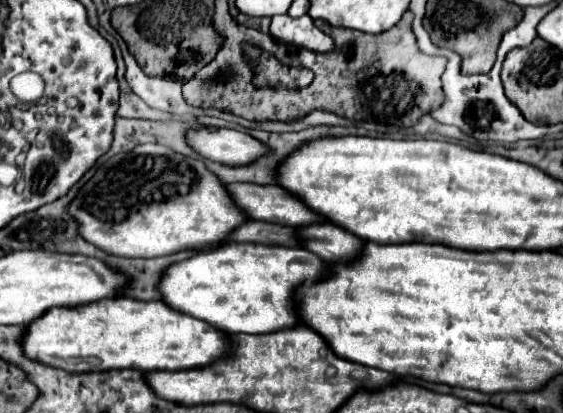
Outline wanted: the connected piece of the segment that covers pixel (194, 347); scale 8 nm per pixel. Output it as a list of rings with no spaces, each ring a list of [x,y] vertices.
[[[111,297],[77,307],[55,307],[25,327],[21,347],[31,361],[69,373],[139,369],[179,371],[193,365],[209,365],[219,353],[227,335],[205,321],[193,319],[167,307],[161,301],[137,301]]]

